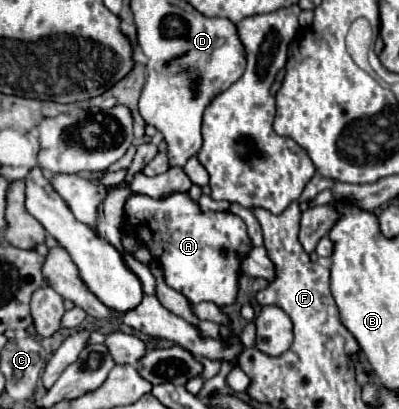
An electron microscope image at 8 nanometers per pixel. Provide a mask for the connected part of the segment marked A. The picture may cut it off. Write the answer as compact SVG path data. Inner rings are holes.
M187 193L167 199L133 195L125 203L125 217L131 231L149 247L165 271L165 283L183 293L193 305L211 301L219 307L231 305L237 295L239 265L251 249L245 223L233 213L201 213ZM145 217L145 223L143 223ZM227 251L237 251L237 259Z

